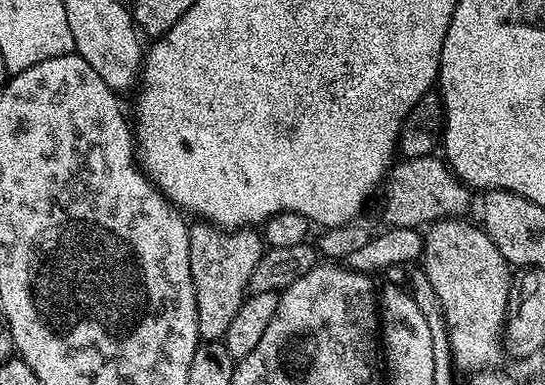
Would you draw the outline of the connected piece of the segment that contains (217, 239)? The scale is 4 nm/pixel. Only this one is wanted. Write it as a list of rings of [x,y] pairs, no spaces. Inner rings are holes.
[[[204,220],[190,225],[191,280],[195,286],[197,332],[202,339],[224,339],[235,312],[245,303],[251,272],[255,272],[255,264],[259,264],[266,249],[262,235],[253,228],[222,230]]]

